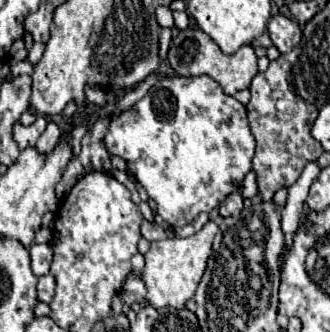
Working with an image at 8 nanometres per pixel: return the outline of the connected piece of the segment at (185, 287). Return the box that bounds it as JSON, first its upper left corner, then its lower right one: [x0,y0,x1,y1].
[143,222,217,308]

